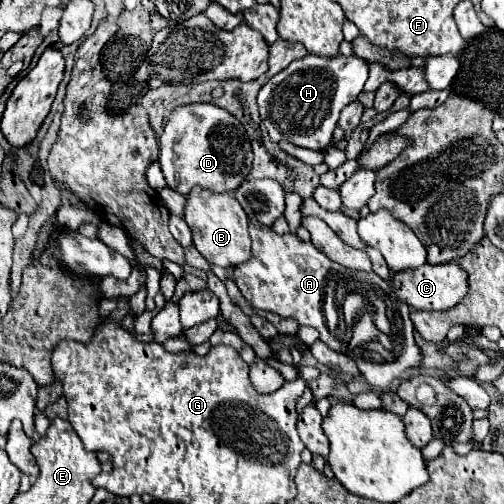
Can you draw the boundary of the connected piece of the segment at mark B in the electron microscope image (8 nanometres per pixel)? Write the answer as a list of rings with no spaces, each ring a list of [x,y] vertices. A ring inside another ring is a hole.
[[[192,188],[186,196],[184,220],[192,230],[194,248],[214,266],[228,268],[238,266],[250,258],[250,236],[248,236],[248,216],[232,194],[216,194],[202,188]]]

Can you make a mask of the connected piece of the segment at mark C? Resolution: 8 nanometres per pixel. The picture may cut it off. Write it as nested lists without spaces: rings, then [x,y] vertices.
[[[458,262],[438,266],[424,264],[414,270],[402,270],[392,276],[392,284],[396,288],[396,296],[416,310],[448,310],[468,294],[468,274]]]

